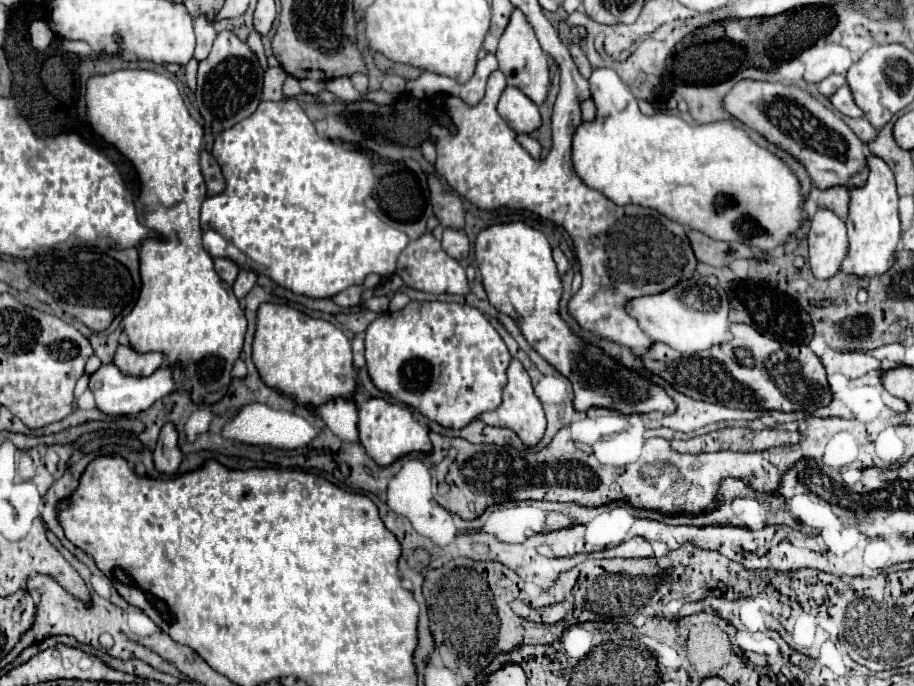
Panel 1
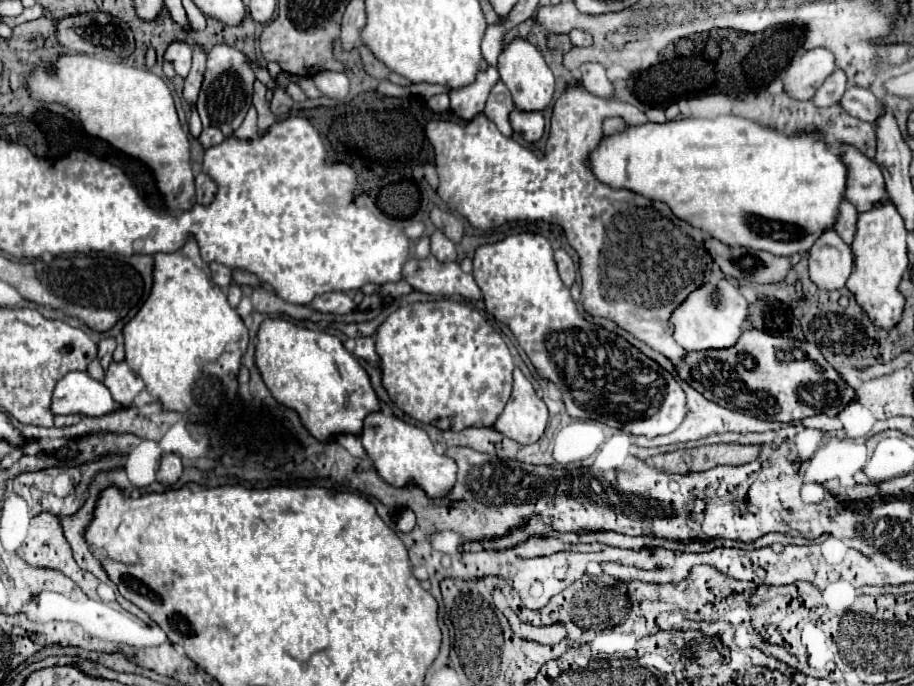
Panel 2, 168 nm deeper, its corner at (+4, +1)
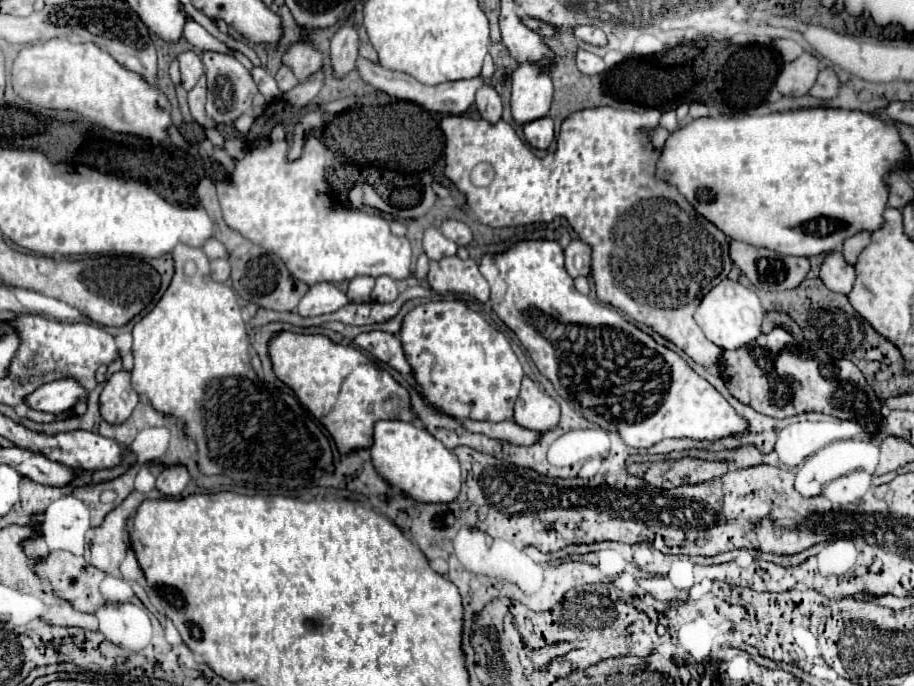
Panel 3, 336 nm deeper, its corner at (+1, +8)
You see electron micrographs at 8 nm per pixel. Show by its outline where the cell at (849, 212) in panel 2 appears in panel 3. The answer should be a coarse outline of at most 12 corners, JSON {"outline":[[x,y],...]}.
{"outline":[[870,234],[852,236],[842,248],[844,260],[854,266],[870,244]]}

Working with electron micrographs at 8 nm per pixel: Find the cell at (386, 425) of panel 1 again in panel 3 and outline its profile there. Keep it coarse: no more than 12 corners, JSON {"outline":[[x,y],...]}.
{"outline":[[374,426],[378,474],[408,498],[450,504],[460,464],[428,430]]}

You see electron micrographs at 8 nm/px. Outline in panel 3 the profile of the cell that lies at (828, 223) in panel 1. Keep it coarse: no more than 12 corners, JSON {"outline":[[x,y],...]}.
{"outline":[[840,252],[826,256],[820,280],[830,292],[850,294],[856,274]]}

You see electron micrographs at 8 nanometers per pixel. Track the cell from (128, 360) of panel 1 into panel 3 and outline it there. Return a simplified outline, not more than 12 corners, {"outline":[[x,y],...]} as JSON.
{"outline":[[116,372],[100,394],[100,416],[108,424],[130,418],[140,398],[130,372]]}

